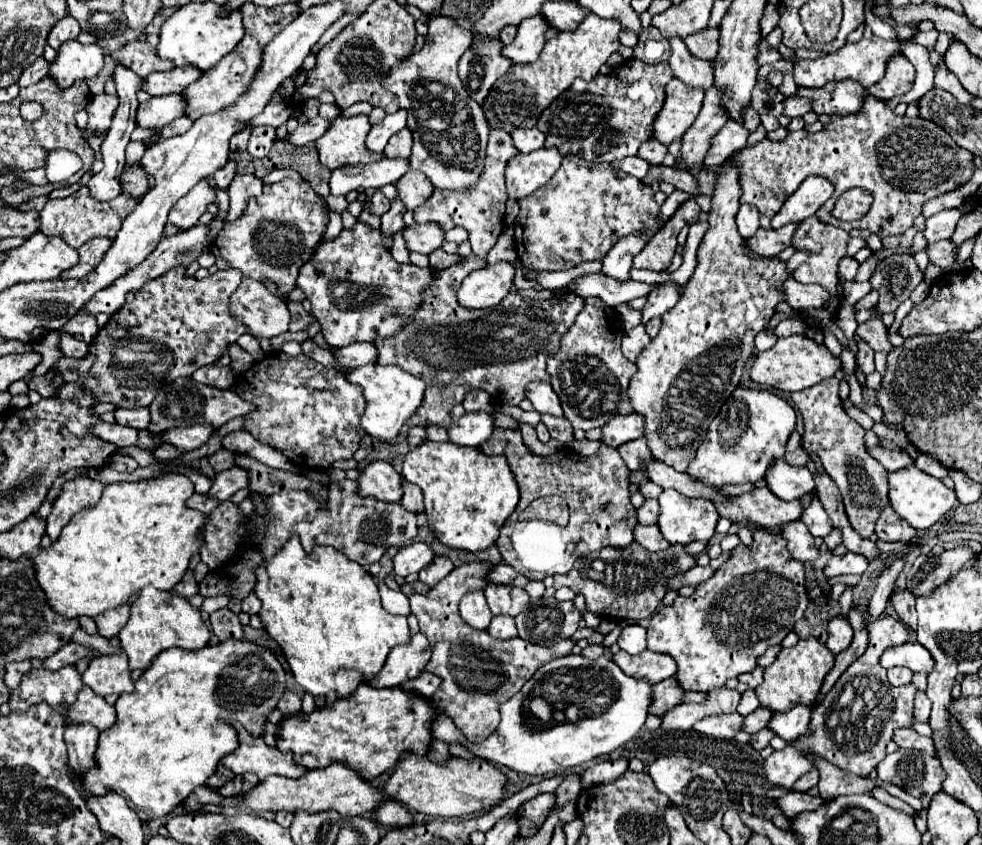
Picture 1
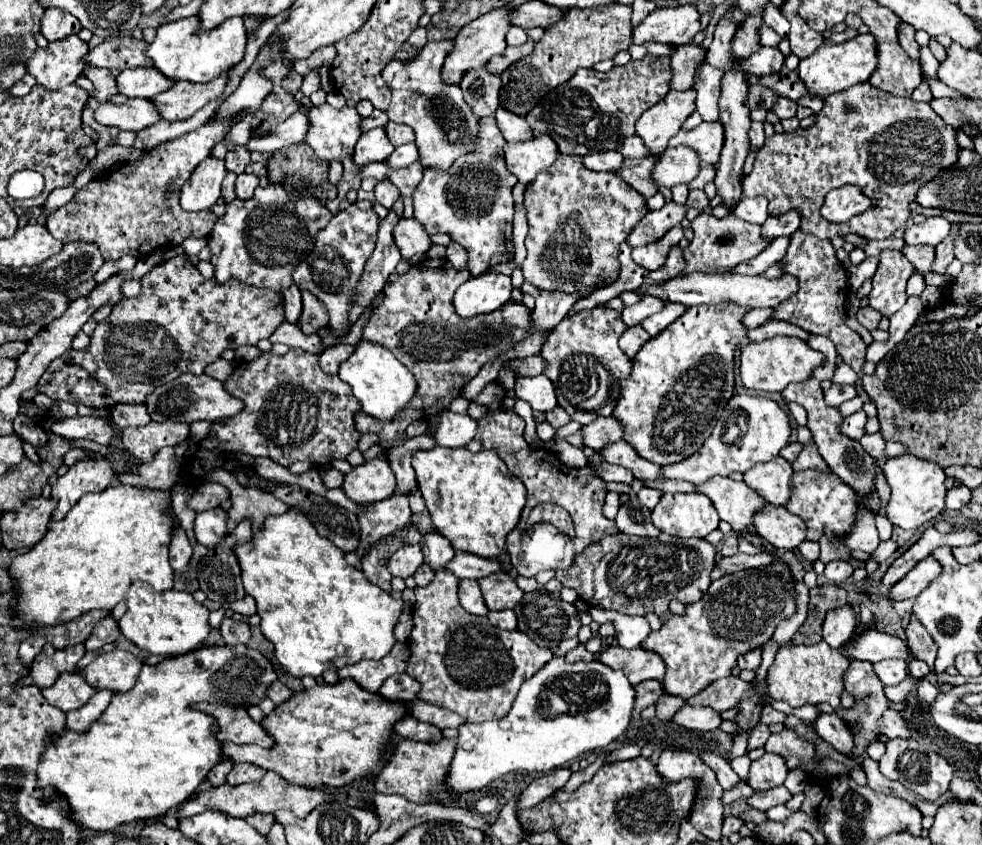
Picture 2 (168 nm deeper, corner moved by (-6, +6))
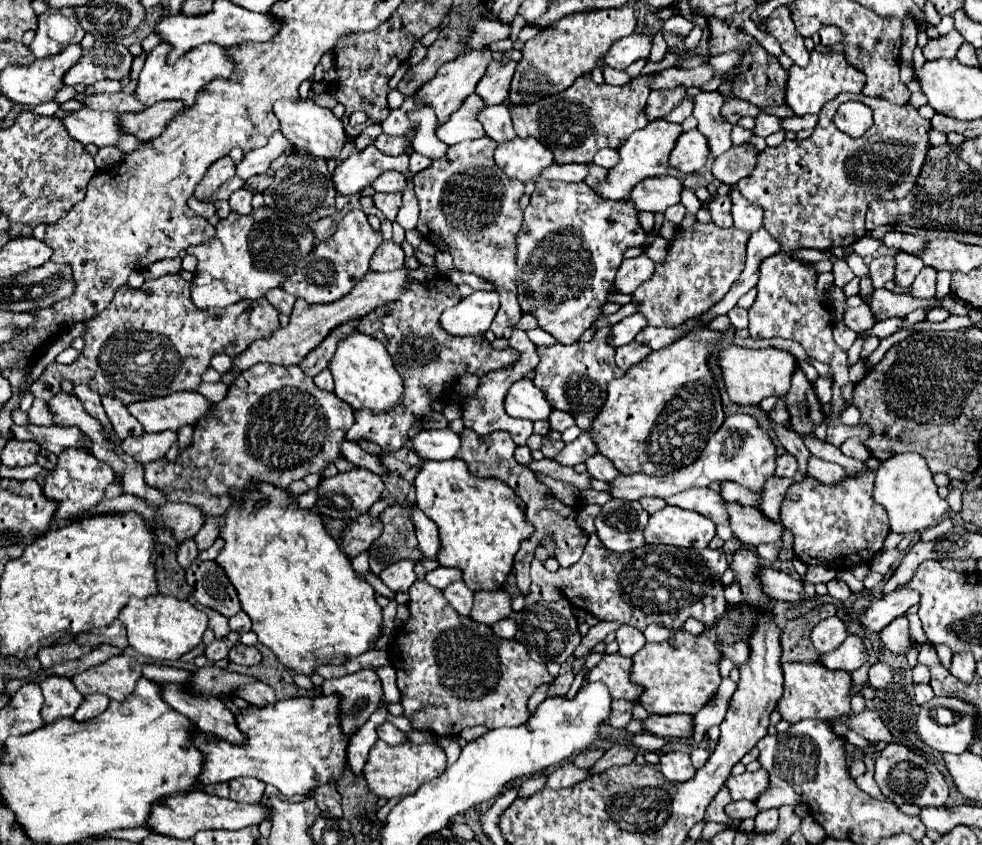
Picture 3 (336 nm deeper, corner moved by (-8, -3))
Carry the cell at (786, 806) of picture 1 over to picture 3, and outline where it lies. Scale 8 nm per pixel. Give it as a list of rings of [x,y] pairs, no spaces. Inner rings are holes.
[[[736,800],[736,802],[730,802],[726,806],[726,814],[732,816],[732,818],[738,818],[738,820],[746,820],[746,818],[756,818],[758,816],[758,808],[754,802],[748,802],[748,800]]]

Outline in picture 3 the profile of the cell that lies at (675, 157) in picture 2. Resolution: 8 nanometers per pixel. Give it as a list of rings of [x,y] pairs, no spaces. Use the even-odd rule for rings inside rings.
[[[674,176],[646,178],[634,186],[630,200],[640,212],[664,212],[666,208],[680,202],[682,182]]]

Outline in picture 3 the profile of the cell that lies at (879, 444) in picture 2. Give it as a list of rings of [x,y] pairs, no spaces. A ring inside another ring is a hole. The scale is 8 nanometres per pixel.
[[[848,438],[848,440],[840,446],[840,450],[842,450],[846,456],[858,458],[858,460],[868,460],[868,458],[872,456],[872,452],[870,452],[860,440],[856,440],[856,438]]]

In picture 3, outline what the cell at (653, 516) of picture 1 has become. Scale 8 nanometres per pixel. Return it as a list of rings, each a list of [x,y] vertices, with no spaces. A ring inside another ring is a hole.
[[[642,498],[642,500],[638,500],[640,504],[642,504],[642,508],[648,512],[648,514],[654,514],[654,512],[658,512],[658,510],[662,510],[664,506],[666,506],[666,502],[662,500],[662,498]]]

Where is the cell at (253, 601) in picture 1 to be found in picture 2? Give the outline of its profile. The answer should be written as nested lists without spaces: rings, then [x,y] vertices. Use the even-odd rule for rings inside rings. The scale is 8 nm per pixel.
[[[246,595],[244,599],[230,603],[230,609],[232,609],[234,613],[240,613],[240,615],[244,615],[244,617],[250,617],[250,615],[256,613],[256,601],[254,601],[250,595]]]

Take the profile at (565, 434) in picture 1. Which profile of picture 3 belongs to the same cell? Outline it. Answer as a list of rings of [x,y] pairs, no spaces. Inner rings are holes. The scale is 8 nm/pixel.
[[[552,410],[548,420],[550,420],[550,428],[558,430],[558,432],[564,432],[566,428],[574,426],[574,418],[568,412],[562,412],[562,410]]]

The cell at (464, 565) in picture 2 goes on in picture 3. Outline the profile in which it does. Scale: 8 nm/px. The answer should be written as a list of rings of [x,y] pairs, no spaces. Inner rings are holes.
[[[438,566],[436,570],[428,572],[426,574],[426,582],[434,588],[446,588],[448,584],[456,582],[456,580],[462,580],[462,572],[458,568],[444,568],[444,566]]]

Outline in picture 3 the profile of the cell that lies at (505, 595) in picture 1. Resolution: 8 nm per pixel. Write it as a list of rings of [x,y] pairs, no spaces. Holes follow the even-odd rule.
[[[504,588],[498,590],[480,590],[474,596],[474,608],[470,618],[482,624],[492,626],[498,620],[512,616],[512,598]]]

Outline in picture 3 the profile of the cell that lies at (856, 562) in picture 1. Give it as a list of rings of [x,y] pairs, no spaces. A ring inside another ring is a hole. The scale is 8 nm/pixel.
[[[834,578],[834,580],[828,582],[828,594],[832,598],[836,598],[836,600],[846,600],[846,598],[850,598],[852,592],[850,592],[850,588],[848,588],[848,584],[844,580]]]

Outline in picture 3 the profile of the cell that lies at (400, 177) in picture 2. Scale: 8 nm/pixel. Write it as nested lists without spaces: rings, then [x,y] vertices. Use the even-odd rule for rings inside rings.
[[[384,172],[374,180],[372,188],[376,192],[404,192],[406,190],[406,176],[400,172]]]

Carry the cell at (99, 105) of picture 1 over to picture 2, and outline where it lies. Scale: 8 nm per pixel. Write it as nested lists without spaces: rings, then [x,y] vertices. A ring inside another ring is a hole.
[[[98,67],[96,69],[88,69],[86,77],[94,83],[94,87],[96,87],[94,95],[96,95],[96,99],[100,103],[108,103],[108,97],[118,93],[116,91],[116,79],[108,69],[98,69]]]

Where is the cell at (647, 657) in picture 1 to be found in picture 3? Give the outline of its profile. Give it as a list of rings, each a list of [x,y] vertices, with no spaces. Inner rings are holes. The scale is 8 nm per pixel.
[[[604,654],[604,658],[588,672],[588,680],[602,680],[612,698],[626,698],[634,700],[642,694],[642,686],[634,684],[630,680],[630,668],[632,668],[632,658],[624,658],[622,654]]]

